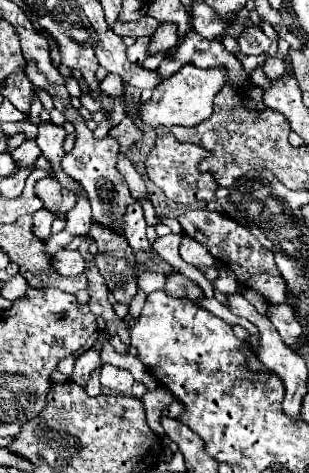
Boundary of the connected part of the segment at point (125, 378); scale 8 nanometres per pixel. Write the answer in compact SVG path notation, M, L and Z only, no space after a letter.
M105 364L103 370L101 370L101 384L109 390L115 390L115 392L129 392L131 386L133 386L133 376L129 370L123 370L123 368L115 368L111 364Z

